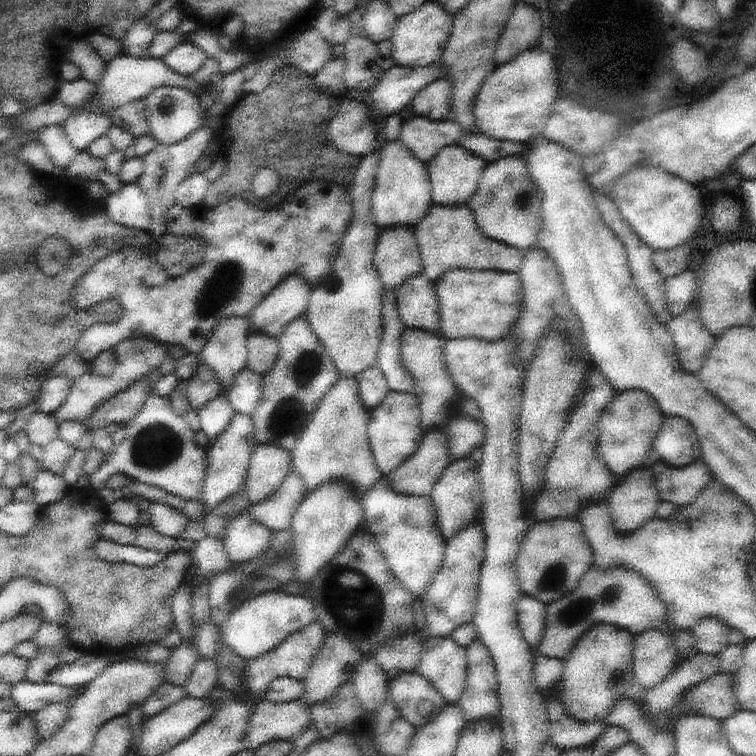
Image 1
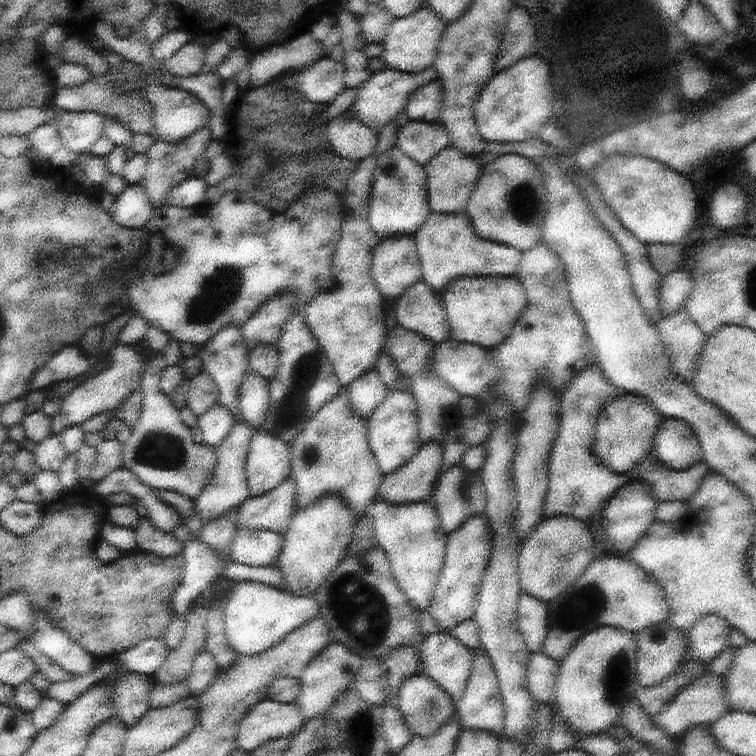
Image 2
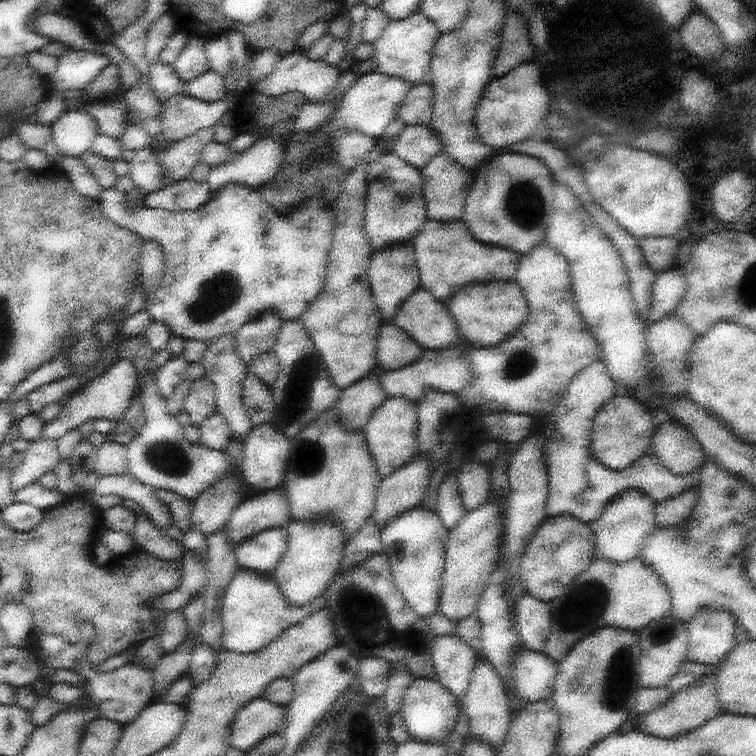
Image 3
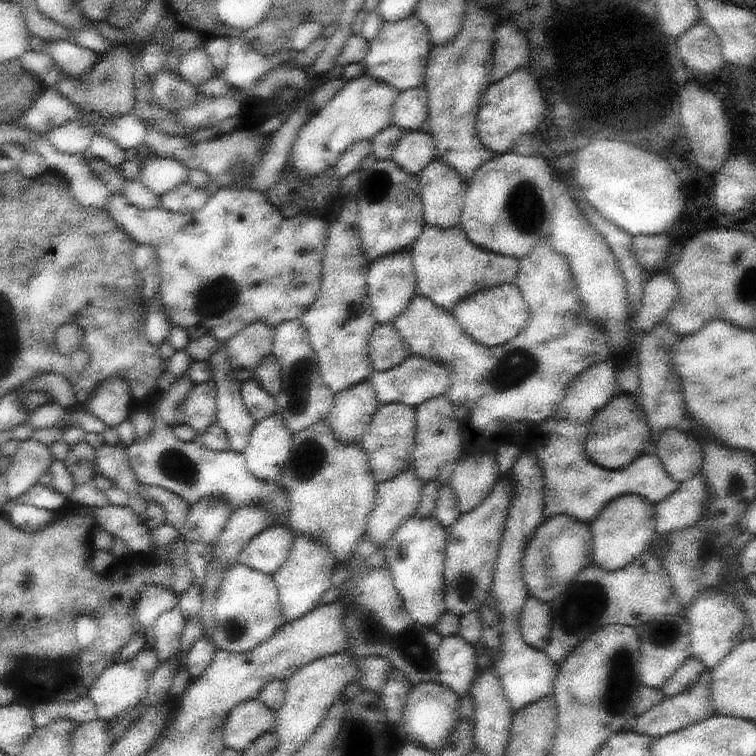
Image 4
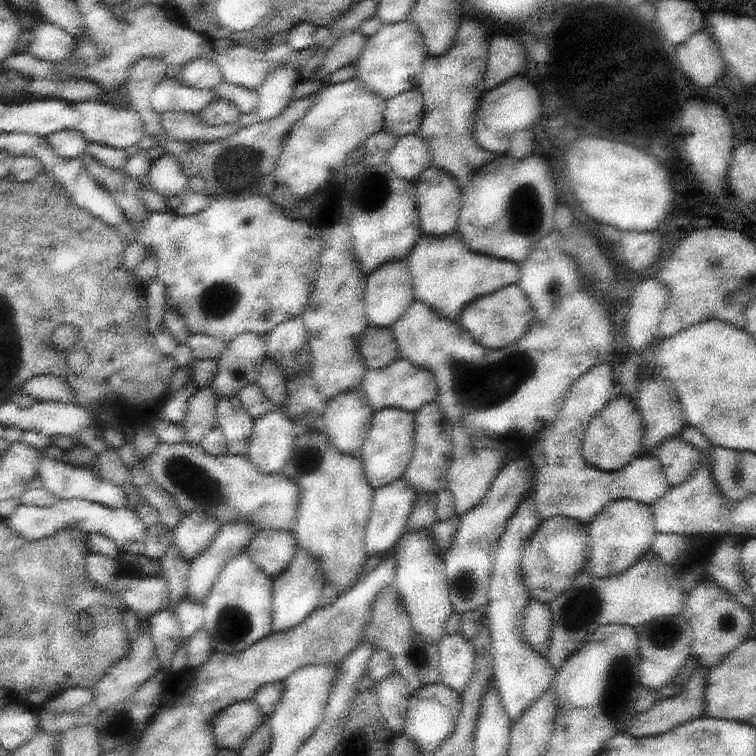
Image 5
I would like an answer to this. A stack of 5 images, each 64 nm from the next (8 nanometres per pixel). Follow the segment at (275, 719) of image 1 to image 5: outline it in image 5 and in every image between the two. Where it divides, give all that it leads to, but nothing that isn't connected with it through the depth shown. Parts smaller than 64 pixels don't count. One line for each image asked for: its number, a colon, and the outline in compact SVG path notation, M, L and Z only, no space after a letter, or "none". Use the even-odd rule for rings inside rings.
2: M267 698L243 720L237 742L241 750L253 754L271 740L291 740L305 724L307 718L299 704L281 704Z
3: M253 700L245 704L231 726L231 748L241 750L243 754L251 752L267 736L283 734L287 726L287 708L277 706L269 700Z
4: M243 702L227 716L227 728L223 732L229 750L245 752L265 732L275 732L277 710L267 708L263 702Z
5: M239 702L219 712L215 718L215 736L221 750L241 752L249 736L259 730L259 726L269 720L255 702Z

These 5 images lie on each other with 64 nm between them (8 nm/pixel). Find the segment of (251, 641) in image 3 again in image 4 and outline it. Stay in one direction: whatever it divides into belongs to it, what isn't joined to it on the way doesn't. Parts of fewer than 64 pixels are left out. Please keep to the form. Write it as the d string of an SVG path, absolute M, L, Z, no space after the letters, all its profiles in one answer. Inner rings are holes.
M243 562L231 564L219 586L215 600L211 604L205 604L203 600L201 604L201 626L203 626L203 636L211 636L213 644L221 652L245 654L271 640L275 632L279 632L279 628L285 626L285 616L281 612L279 588L275 586L275 576L249 568ZM209 624L213 624L213 630L211 634L205 634Z

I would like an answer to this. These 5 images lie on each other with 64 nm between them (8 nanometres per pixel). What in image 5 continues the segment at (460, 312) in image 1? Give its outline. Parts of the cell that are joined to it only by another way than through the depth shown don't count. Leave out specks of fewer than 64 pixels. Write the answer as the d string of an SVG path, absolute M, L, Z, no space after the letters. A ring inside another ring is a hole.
M511 284L507 288L501 288L499 292L475 298L473 304L467 304L467 308L461 314L461 326L485 350L503 350L509 344L519 342L531 330L533 324L535 324L535 312L531 310L531 302L527 294L517 284Z

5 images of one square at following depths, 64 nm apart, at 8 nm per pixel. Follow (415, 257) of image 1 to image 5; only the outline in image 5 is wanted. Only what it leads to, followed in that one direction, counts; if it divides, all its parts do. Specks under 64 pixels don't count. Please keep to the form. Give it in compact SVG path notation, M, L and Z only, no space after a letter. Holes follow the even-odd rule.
M391 260L371 272L367 280L367 322L377 328L393 328L397 320L403 320L415 304L415 288L411 278L409 260Z

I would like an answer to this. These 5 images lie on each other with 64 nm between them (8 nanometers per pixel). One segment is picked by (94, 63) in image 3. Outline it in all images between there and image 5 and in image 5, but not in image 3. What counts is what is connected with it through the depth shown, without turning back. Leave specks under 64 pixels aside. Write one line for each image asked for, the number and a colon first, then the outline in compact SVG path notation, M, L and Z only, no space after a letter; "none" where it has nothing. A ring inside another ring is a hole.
4: M47 40L47 56L61 68L63 78L85 78L91 74L95 64L99 62L99 56L79 44L71 44L69 40Z
5: M45 22L45 26L39 28L35 26L31 38L35 38L31 44L33 54L39 58L47 58L51 62L63 62L71 58L79 48L75 38L53 22Z

